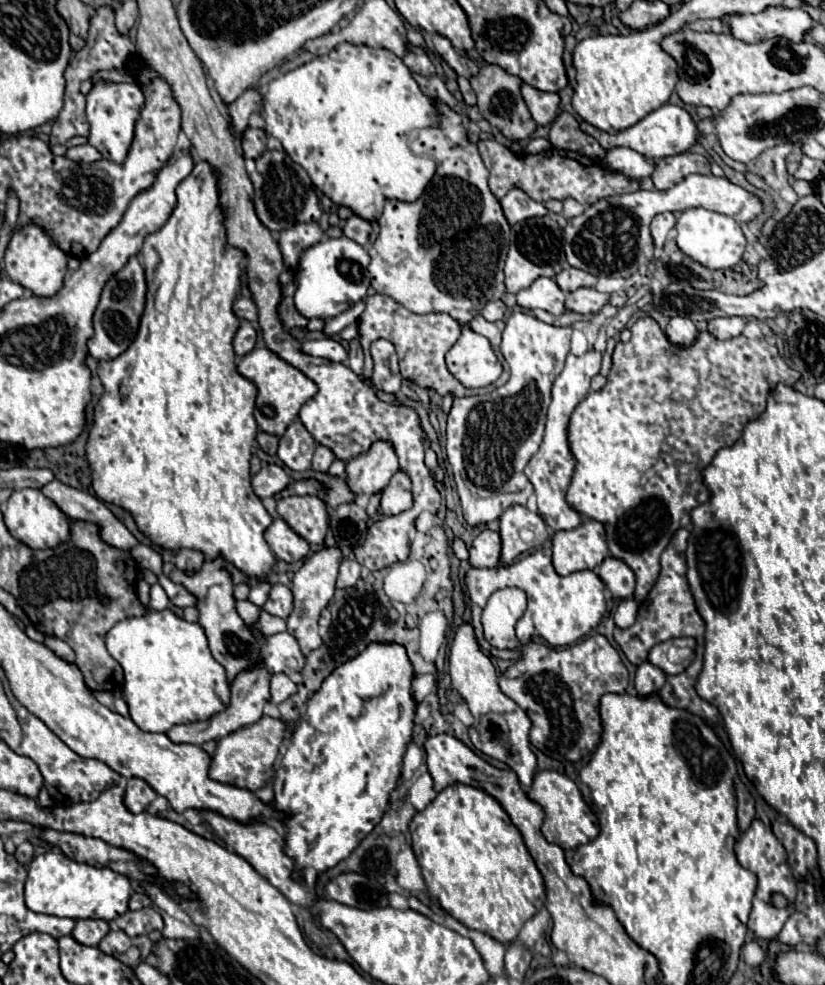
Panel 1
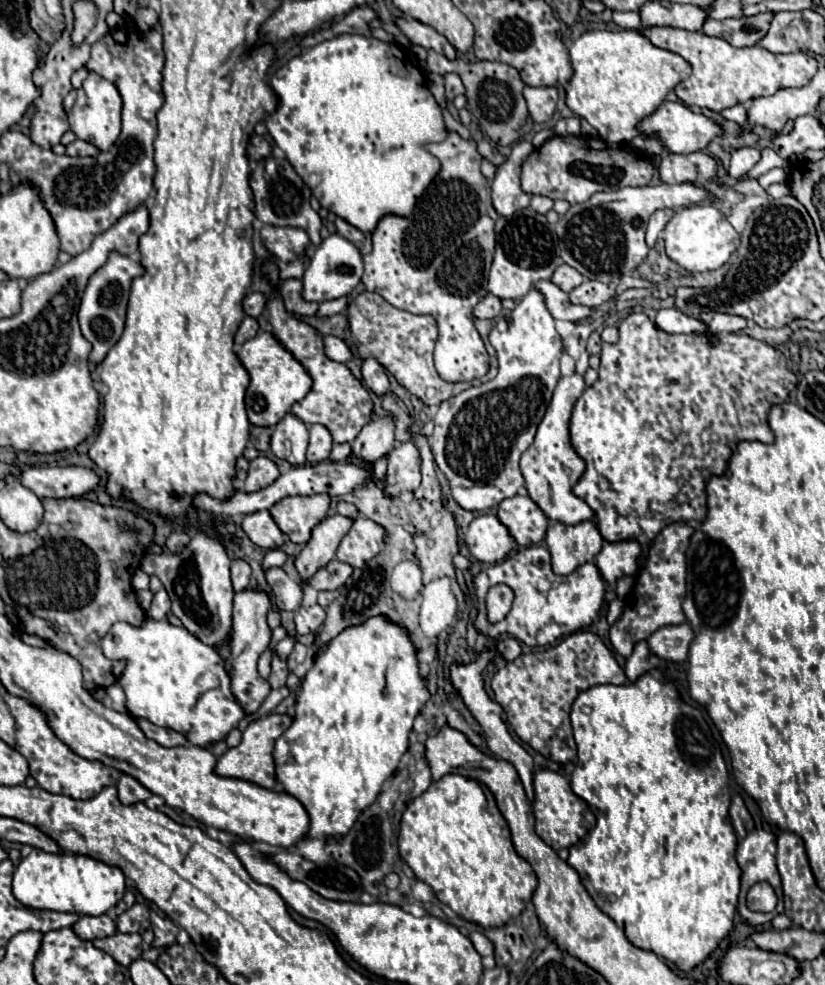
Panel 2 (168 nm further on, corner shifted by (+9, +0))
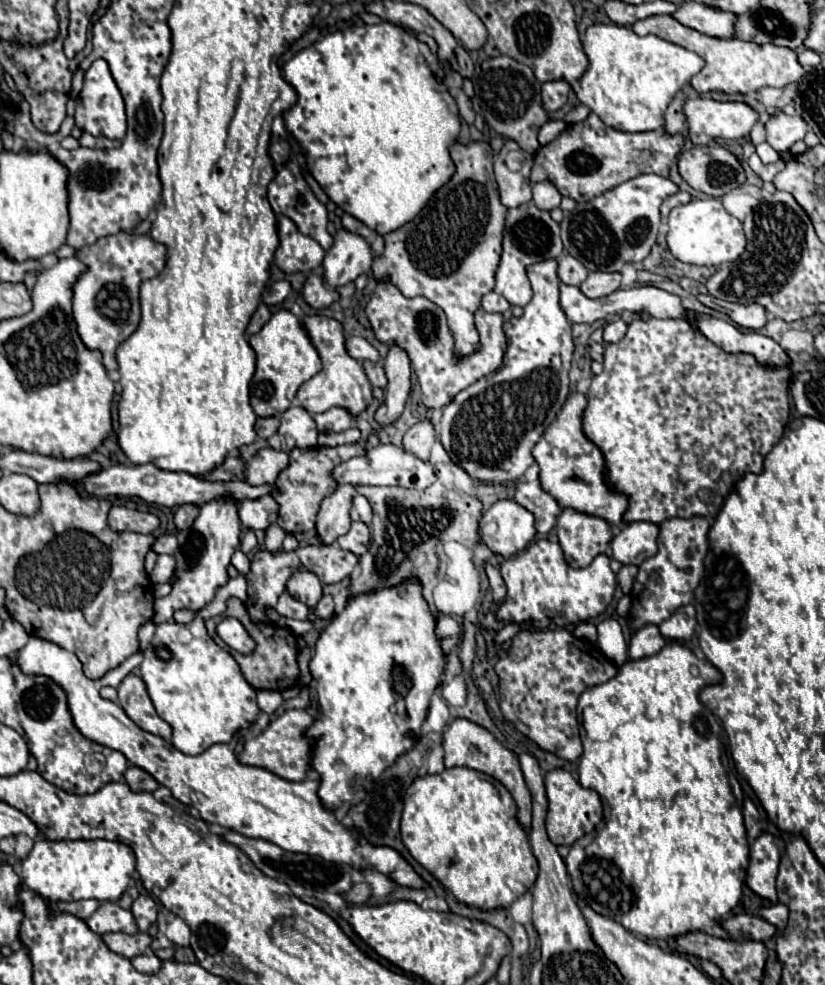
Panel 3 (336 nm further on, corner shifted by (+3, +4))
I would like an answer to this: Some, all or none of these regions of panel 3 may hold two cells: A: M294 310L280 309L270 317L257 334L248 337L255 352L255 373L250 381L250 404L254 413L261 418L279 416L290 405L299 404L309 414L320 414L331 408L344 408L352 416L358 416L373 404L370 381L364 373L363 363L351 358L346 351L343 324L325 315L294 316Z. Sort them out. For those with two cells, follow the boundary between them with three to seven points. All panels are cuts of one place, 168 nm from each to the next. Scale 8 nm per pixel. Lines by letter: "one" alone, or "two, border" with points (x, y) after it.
A: two, border (300, 316), (301, 324), (319, 356), (321, 368), (296, 391), (294, 397), (296, 401)

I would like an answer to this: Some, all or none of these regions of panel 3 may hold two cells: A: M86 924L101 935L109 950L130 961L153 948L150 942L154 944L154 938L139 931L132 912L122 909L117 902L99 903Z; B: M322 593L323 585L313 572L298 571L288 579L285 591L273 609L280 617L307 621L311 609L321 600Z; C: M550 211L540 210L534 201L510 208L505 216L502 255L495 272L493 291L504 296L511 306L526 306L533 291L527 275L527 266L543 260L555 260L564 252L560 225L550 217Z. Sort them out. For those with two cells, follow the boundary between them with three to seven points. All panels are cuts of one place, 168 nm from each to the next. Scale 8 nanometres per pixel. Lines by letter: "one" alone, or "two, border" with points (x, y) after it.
A: two, border (138, 932), (126, 933), (124, 931), (117, 931), (101, 935)
B: two, border (285, 591), (298, 600), (311, 608)
C: one

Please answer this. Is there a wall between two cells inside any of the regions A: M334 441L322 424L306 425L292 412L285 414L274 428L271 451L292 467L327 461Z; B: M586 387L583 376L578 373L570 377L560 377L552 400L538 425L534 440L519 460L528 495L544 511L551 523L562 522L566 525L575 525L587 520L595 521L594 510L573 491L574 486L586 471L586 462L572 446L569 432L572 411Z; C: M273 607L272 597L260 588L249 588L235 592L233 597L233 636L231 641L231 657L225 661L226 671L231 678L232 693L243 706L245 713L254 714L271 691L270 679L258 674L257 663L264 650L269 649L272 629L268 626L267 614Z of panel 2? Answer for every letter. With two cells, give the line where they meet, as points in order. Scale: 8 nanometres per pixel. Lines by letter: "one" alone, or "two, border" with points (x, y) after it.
A: two, border (308, 426), (308, 444), (305, 453), (307, 462)
B: one
C: one

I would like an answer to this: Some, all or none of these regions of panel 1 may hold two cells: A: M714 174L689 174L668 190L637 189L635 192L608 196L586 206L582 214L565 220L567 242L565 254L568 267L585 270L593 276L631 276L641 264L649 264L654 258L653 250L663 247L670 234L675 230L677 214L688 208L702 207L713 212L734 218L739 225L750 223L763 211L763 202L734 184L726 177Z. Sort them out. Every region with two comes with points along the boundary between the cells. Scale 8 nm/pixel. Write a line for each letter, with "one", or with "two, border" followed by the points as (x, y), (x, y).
A: two, border (676, 214), (671, 211), (662, 212), (650, 222), (649, 232), (655, 247)

